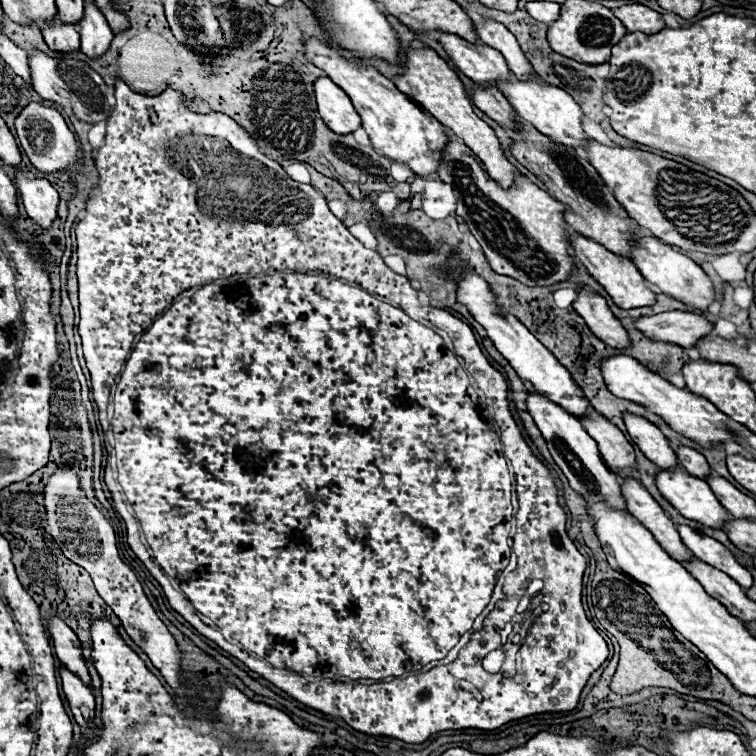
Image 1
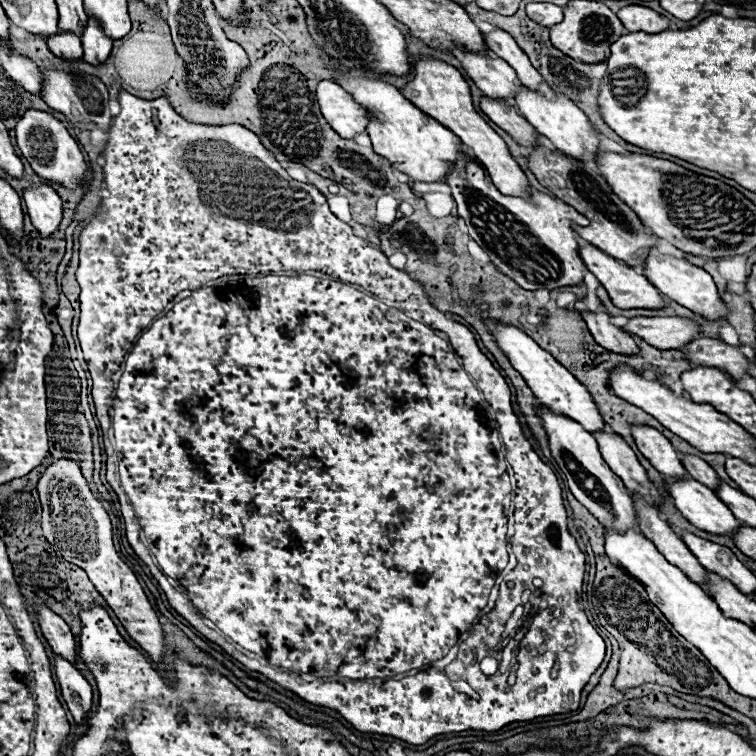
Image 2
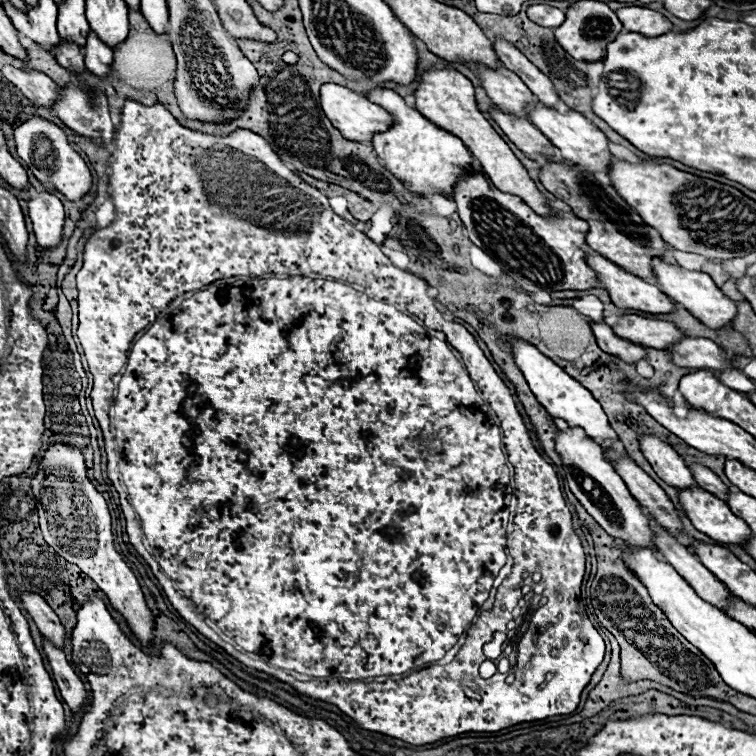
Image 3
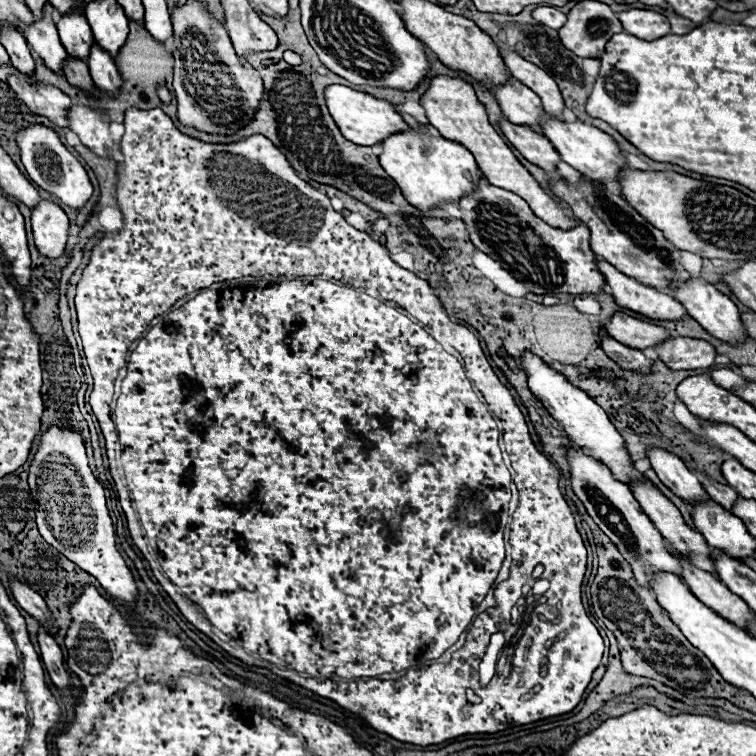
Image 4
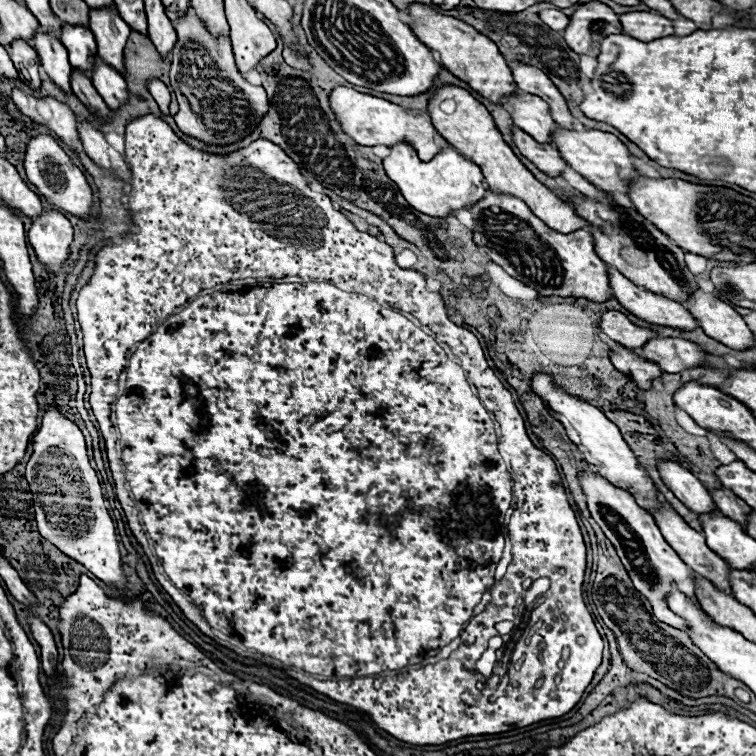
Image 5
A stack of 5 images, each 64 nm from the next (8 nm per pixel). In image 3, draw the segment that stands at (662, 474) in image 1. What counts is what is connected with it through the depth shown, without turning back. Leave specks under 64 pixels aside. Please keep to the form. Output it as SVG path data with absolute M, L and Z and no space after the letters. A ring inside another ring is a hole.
M692 486L678 490L678 500L690 522L716 542L744 544L748 540L748 524L734 516L724 500L716 500L710 492Z

